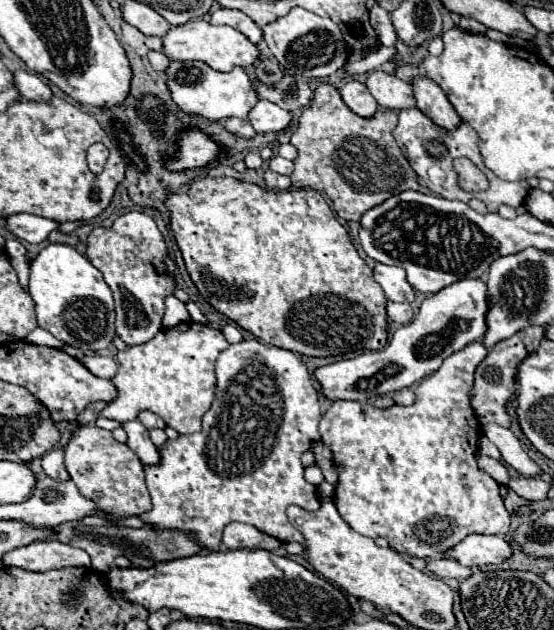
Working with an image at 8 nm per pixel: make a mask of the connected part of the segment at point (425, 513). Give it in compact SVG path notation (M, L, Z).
M479 341L449 355L435 373L417 385L417 401L409 407L393 405L377 409L363 401L331 403L319 423L319 433L331 449L339 473L333 501L353 531L371 539L385 537L397 553L421 559L443 557L471 533L505 535L509 531L511 513L503 505L499 483L477 465L481 423L471 407L471 391L475 367L485 355L487 349Z

